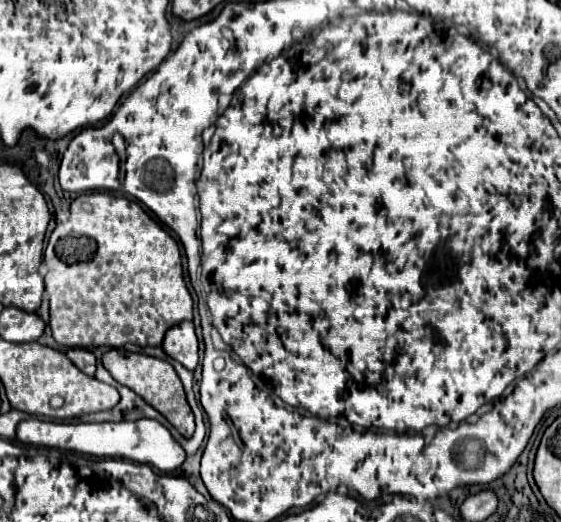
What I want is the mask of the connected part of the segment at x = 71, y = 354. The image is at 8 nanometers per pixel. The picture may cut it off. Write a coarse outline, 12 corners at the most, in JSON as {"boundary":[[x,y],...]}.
{"boundary":[[69,349],[67,357],[85,373],[95,375],[95,355]]}

